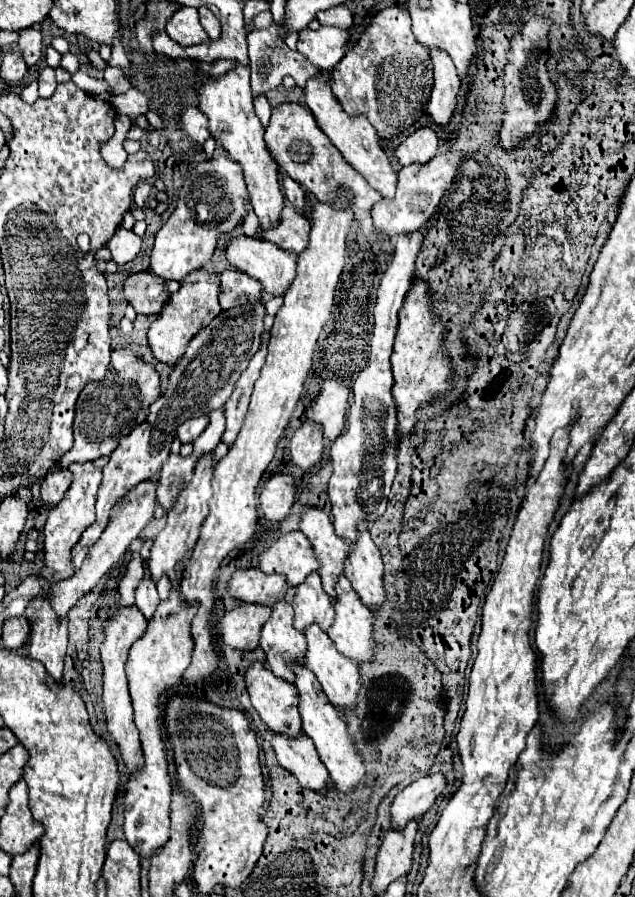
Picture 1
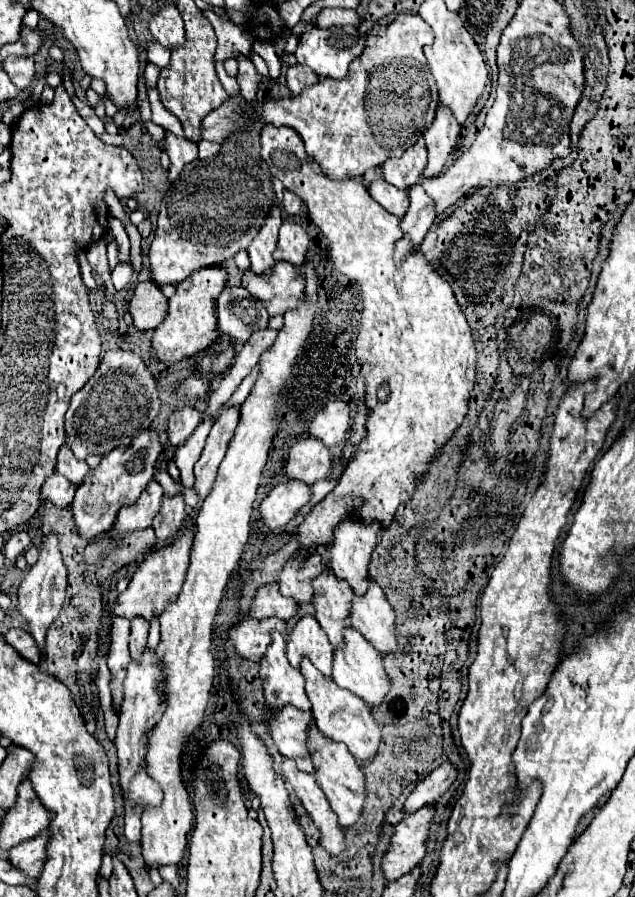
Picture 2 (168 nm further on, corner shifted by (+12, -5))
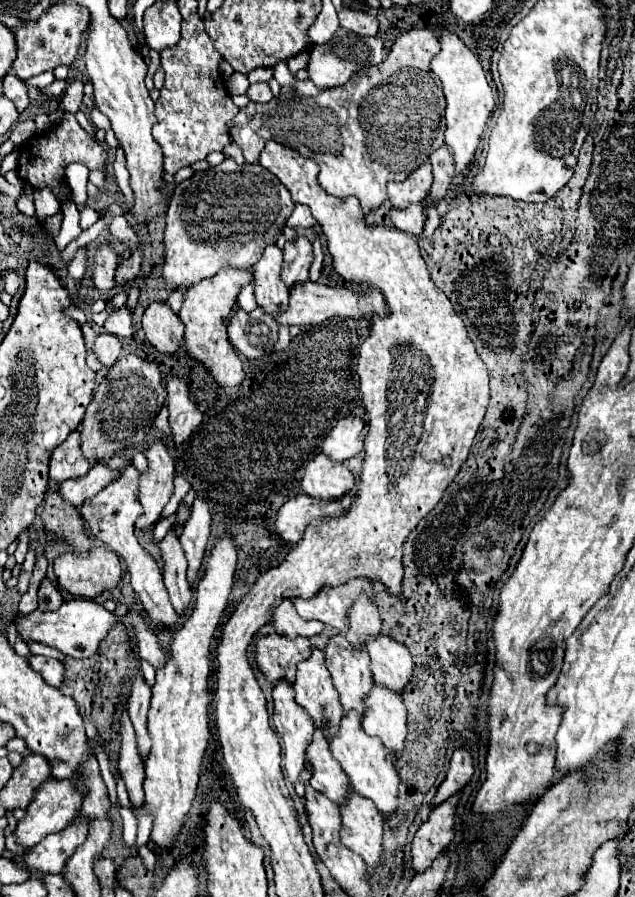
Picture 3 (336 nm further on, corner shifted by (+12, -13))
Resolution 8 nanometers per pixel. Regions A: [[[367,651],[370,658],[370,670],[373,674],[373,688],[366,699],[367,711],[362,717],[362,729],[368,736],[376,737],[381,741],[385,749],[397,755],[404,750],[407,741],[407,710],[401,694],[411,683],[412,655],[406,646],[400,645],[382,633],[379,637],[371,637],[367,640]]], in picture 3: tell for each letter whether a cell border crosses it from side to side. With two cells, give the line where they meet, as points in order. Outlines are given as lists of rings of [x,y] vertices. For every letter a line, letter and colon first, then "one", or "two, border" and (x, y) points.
A: two, border (373, 685), (383, 686), (400, 695)

